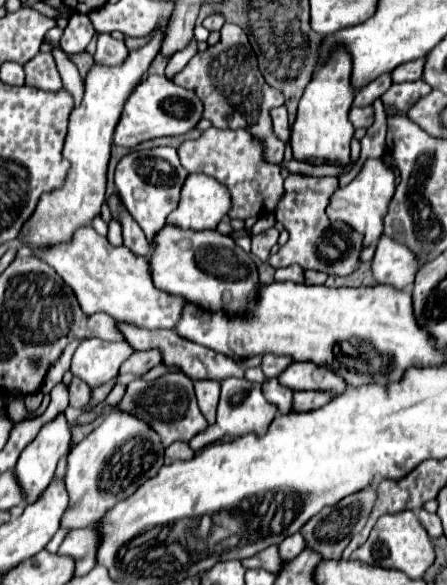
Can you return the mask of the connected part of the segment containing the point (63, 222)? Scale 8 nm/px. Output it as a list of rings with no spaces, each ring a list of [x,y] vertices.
[[[163,32],[155,34],[155,38],[139,48],[131,50],[127,60],[121,66],[109,68],[103,64],[93,64],[89,74],[85,76],[85,96],[79,108],[75,108],[69,116],[69,134],[65,138],[63,156],[71,162],[67,178],[61,188],[43,194],[35,214],[25,222],[17,240],[21,246],[29,250],[47,250],[51,246],[69,242],[75,230],[89,226],[95,216],[101,214],[101,206],[105,204],[105,184],[107,184],[107,164],[111,158],[113,130],[121,118],[123,106],[139,78],[149,68],[151,60],[161,48]]]

